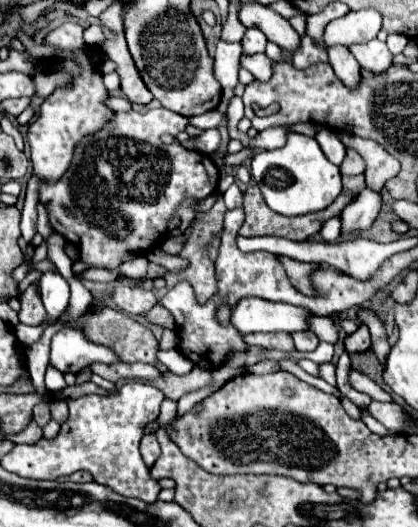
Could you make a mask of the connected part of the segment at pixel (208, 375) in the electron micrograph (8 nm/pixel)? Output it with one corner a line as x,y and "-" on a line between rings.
194,366
192,372
184,374
184,376
167,371
156,381
156,385
166,398
178,401
178,398
182,398
184,394
210,384
210,380
212,380
212,370

